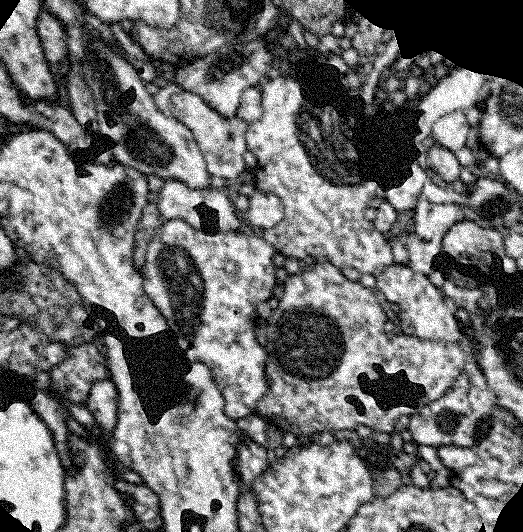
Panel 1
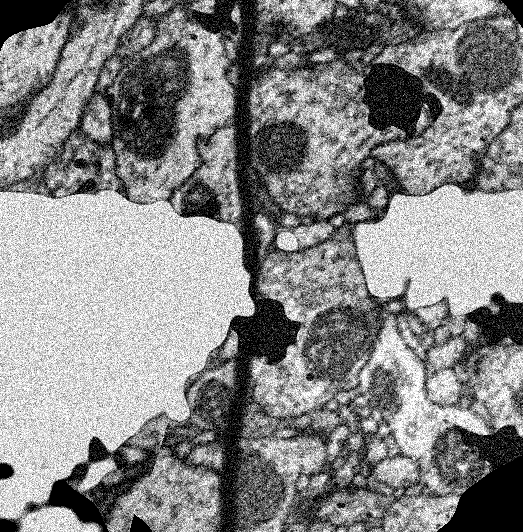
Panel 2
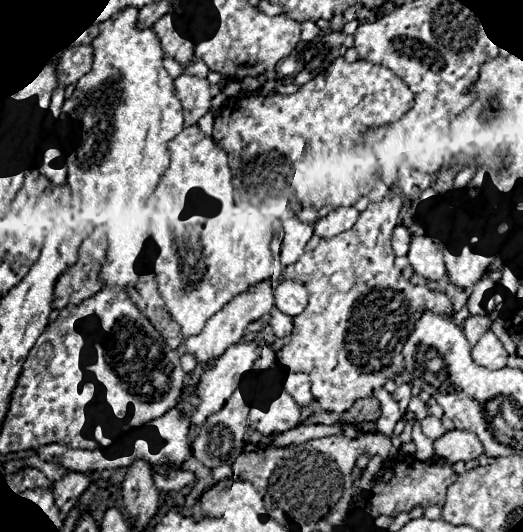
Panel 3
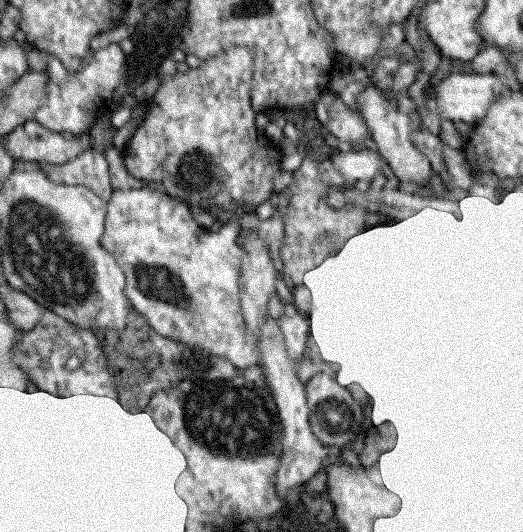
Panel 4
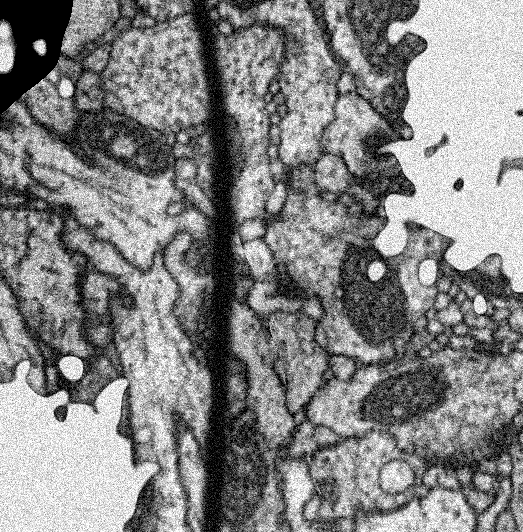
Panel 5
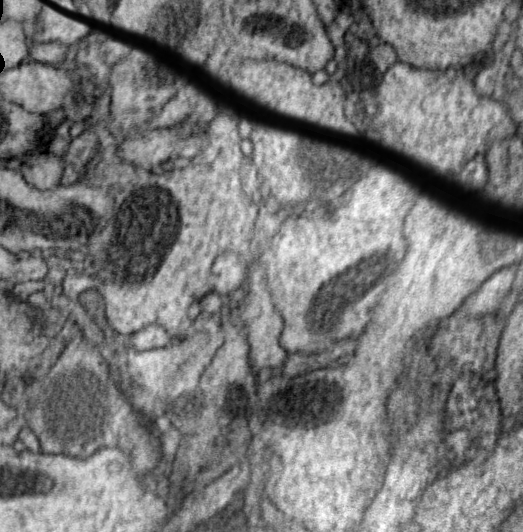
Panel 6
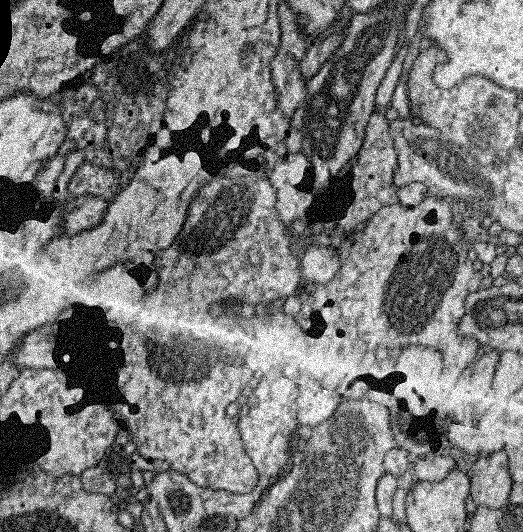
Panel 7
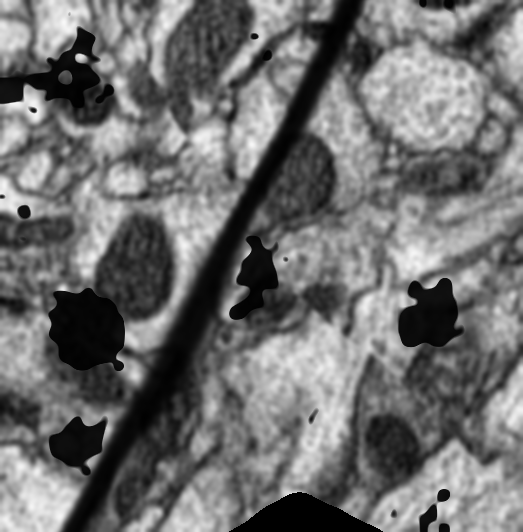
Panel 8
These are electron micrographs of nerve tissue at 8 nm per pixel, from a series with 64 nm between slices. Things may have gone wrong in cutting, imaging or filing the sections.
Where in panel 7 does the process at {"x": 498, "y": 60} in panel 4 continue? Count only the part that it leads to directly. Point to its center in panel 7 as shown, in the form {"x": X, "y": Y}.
{"x": 431, "y": 467}

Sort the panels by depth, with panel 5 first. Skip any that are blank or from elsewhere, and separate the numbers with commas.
5, 8, 7, 1, 6, 3, 2, 4

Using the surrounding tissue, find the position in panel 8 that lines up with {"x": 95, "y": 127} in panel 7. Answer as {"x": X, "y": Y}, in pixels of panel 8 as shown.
{"x": 456, "y": 418}

